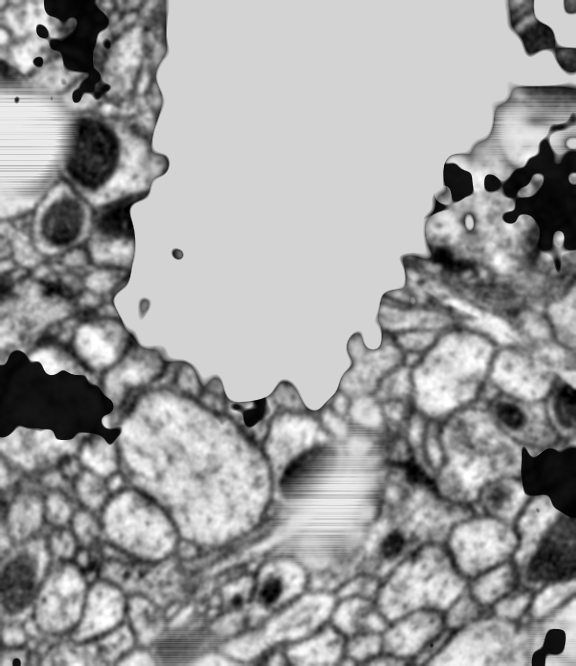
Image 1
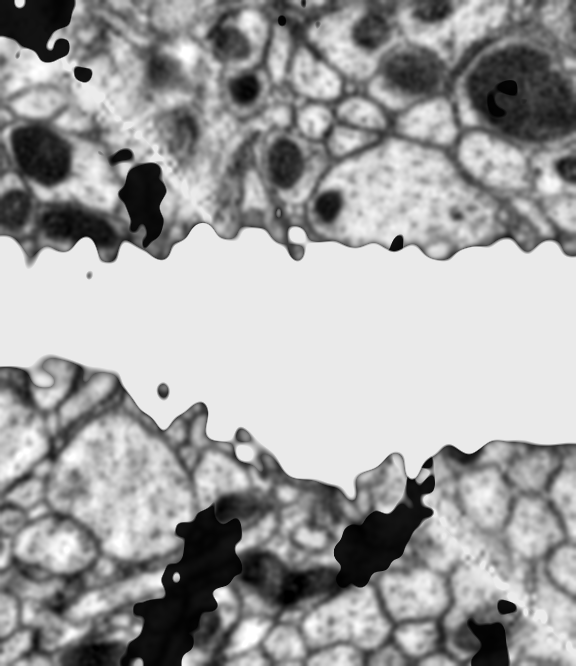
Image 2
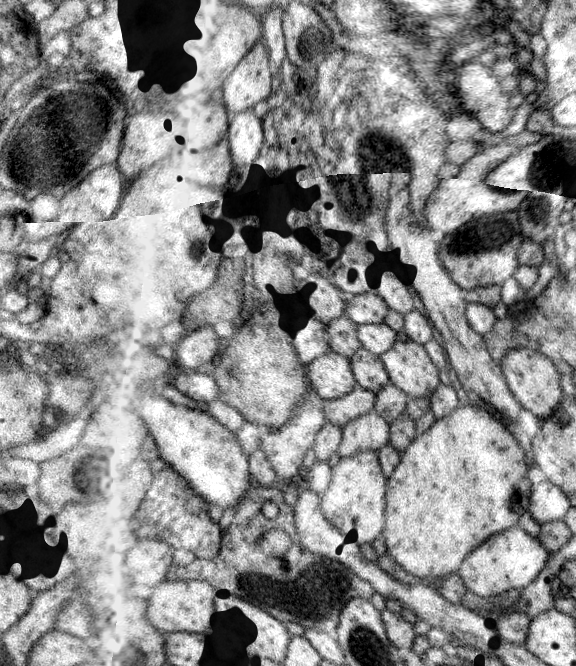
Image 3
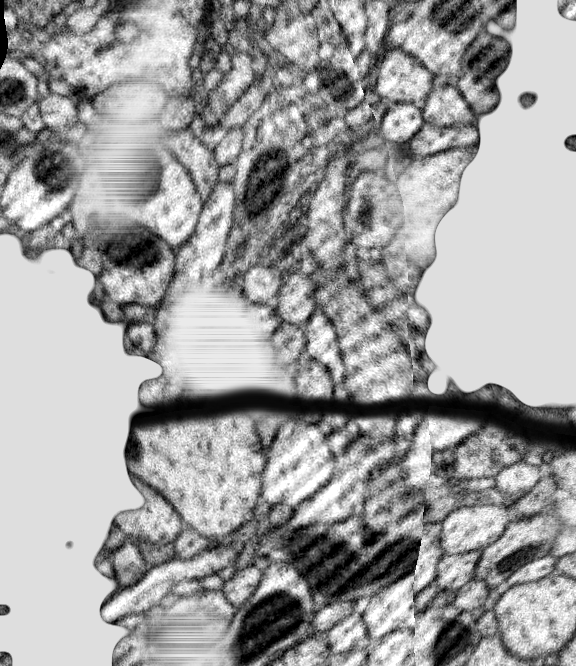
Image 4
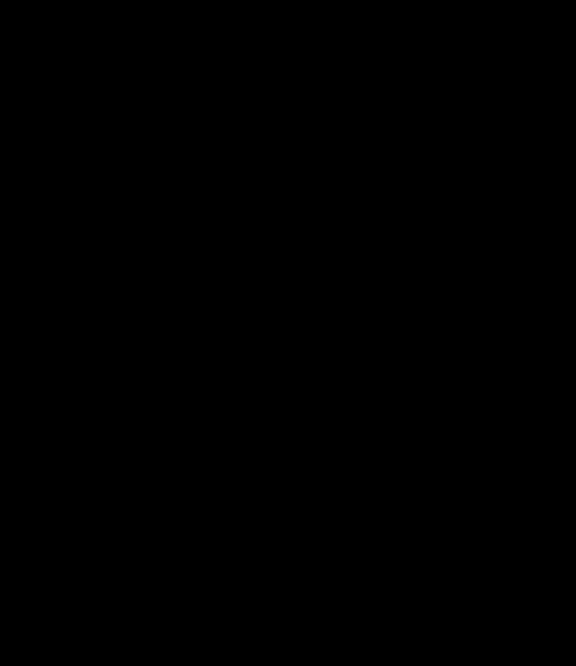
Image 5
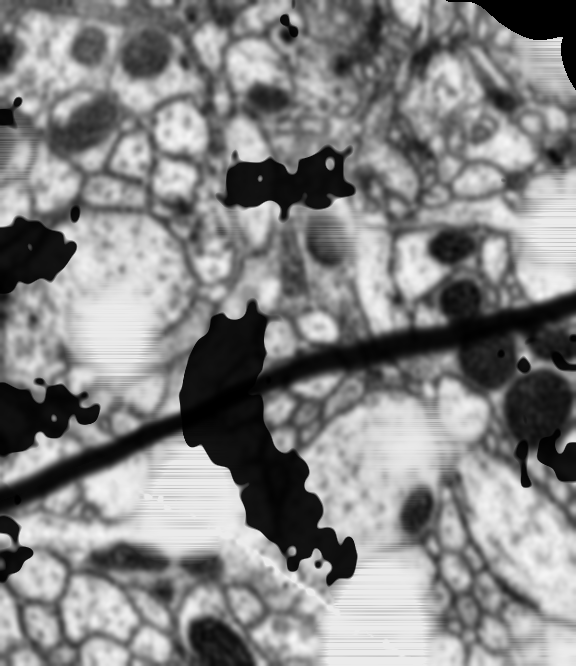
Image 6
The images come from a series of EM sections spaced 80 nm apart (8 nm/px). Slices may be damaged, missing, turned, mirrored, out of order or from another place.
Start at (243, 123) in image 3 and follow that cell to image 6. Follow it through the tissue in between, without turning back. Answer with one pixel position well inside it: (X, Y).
(172, 180)

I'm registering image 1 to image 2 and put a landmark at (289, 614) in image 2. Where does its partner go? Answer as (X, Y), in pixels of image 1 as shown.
(357, 589)

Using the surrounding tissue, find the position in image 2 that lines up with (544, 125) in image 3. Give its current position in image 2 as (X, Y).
(66, 119)

